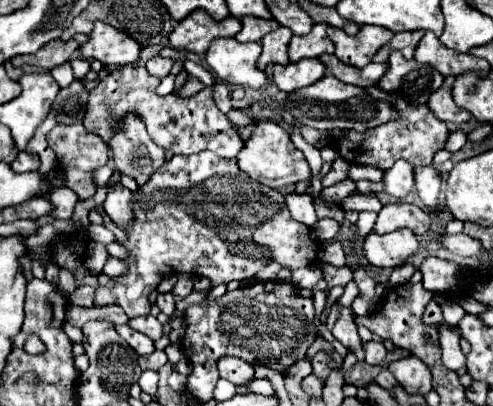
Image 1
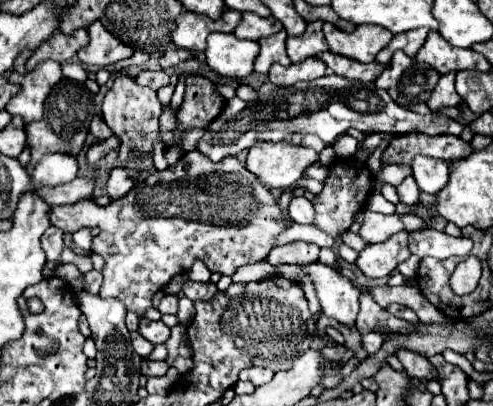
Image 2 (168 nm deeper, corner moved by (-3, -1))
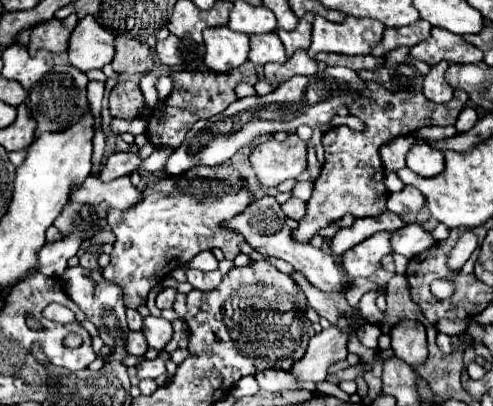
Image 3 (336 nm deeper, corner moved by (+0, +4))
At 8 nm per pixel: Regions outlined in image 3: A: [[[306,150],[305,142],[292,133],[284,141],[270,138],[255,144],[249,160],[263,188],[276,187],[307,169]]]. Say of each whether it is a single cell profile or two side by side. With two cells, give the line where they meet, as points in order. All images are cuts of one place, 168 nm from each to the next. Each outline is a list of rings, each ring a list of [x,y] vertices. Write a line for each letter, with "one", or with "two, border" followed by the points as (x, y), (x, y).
A: one

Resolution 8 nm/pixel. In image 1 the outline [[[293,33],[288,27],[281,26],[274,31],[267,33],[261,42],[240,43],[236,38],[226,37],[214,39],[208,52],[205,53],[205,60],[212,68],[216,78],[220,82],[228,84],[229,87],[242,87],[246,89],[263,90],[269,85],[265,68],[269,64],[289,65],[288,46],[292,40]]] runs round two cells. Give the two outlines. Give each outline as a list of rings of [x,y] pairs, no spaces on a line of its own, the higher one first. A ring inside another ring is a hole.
[[[281,26],[267,33],[261,39],[261,54],[258,58],[258,68],[265,70],[269,64],[289,65],[288,46],[293,33],[288,27]]]
[[[236,38],[214,39],[205,60],[216,78],[229,87],[263,90],[269,85],[265,70],[258,68],[261,42],[240,43]]]

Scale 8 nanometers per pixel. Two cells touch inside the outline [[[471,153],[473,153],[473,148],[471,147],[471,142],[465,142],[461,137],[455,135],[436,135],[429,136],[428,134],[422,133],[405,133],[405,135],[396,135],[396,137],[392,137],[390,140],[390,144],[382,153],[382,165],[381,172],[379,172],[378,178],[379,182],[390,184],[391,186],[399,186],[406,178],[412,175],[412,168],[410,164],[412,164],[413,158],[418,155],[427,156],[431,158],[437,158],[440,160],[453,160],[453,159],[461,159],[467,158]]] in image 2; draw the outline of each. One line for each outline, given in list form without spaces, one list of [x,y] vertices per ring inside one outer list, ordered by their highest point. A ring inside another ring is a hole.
[[[405,133],[396,135],[382,153],[382,163],[412,164],[413,158],[418,155],[453,160],[467,158],[473,153],[471,142],[465,142],[455,135],[429,136],[422,133]]]
[[[389,163],[381,165],[379,172],[379,182],[390,184],[391,186],[399,186],[408,176],[412,175],[412,168],[407,164]]]

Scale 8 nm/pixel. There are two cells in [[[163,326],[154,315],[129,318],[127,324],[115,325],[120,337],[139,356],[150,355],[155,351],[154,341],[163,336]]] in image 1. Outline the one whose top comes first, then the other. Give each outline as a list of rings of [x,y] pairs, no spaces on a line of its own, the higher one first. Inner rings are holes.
[[[151,314],[129,318],[127,325],[130,325],[135,331],[147,335],[152,341],[157,341],[163,336],[162,324],[159,323],[157,317]]]
[[[115,325],[115,330],[125,343],[136,351],[137,355],[146,356],[155,351],[154,341],[147,337],[147,335],[135,331],[130,325]]]

